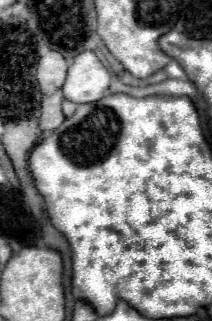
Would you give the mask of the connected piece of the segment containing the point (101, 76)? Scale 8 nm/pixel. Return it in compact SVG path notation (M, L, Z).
M84 50L80 56L74 58L72 66L68 68L66 82L62 92L68 100L76 104L84 102L98 102L108 94L110 86L110 72L98 60L92 50Z

